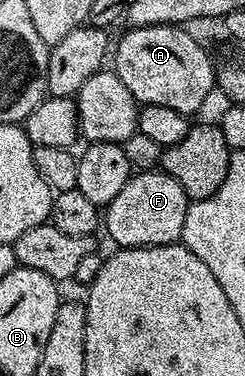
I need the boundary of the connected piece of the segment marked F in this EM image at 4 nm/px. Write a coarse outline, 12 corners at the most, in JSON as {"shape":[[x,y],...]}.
{"shape":[[138,171],[104,209],[124,249],[181,242],[188,198],[161,171]]}

